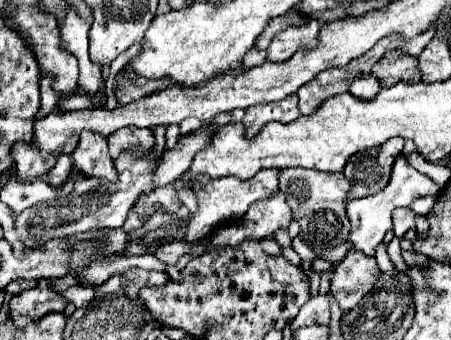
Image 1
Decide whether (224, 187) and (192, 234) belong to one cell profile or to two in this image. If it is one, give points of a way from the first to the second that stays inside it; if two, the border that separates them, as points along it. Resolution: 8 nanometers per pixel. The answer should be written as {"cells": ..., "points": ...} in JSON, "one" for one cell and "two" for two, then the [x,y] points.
{"cells":"one","points":[[210,208]]}

